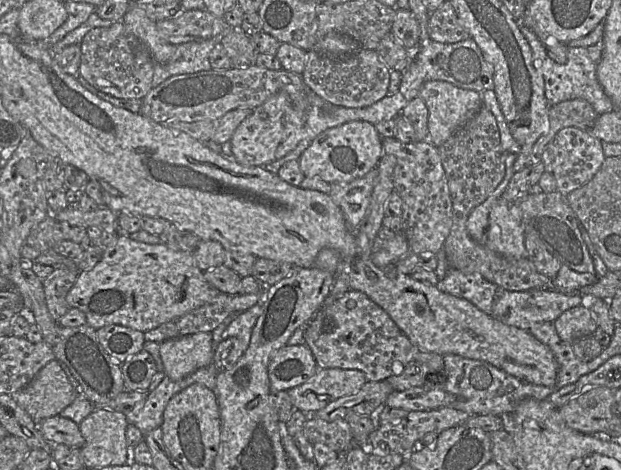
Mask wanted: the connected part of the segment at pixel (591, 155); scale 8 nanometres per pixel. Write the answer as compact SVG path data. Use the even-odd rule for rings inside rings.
M566 127L561 129L545 147L542 162L545 171L550 173L556 181L556 191L567 197L572 191L582 187L594 177L605 157L600 139L589 131Z

